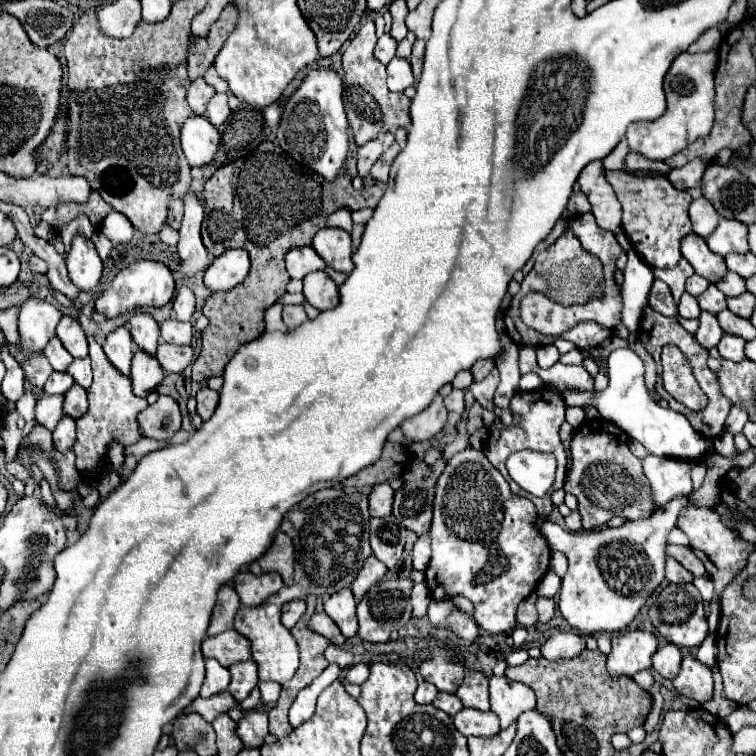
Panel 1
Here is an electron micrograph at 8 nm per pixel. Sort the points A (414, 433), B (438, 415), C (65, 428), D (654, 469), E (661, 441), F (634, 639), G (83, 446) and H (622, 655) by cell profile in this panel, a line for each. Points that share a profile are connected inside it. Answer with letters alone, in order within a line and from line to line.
A B
C
D
E
F H
G

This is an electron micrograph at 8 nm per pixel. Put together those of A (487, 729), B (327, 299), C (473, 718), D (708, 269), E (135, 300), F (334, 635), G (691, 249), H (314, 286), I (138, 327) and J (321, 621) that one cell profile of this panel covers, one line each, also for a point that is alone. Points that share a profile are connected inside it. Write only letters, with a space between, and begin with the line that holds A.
A C
B H
D G
E
F J
I

